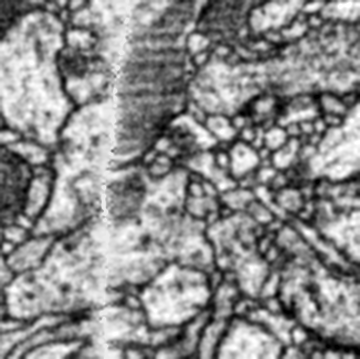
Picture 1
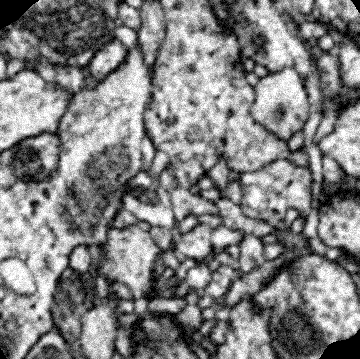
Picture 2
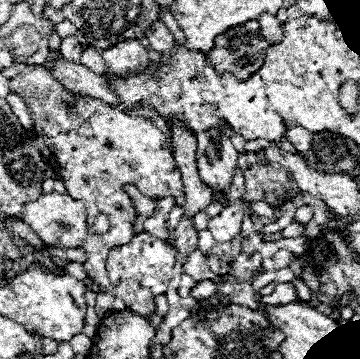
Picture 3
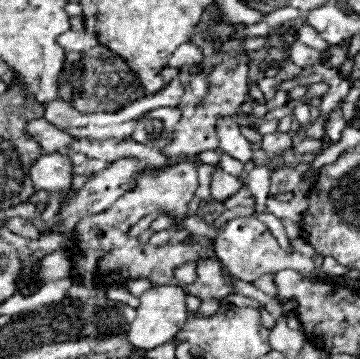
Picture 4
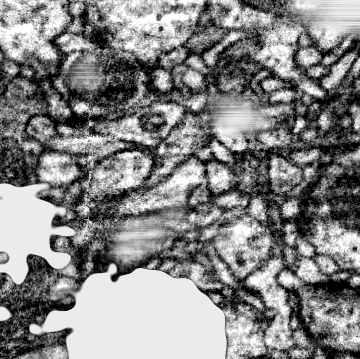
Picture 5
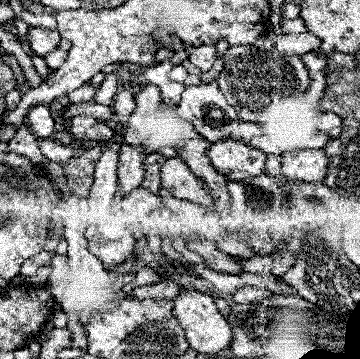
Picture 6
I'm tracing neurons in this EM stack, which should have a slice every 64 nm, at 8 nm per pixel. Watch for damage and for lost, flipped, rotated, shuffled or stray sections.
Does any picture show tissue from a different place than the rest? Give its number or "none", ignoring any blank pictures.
none

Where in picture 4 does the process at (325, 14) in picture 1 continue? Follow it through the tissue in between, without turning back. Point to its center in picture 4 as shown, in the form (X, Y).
(331, 22)

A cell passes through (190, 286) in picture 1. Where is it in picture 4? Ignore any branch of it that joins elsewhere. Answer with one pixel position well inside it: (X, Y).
(162, 313)

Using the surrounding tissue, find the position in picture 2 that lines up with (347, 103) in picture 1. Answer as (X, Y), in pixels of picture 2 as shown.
(211, 357)

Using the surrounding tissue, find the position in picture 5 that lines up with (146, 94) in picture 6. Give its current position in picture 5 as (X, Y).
(220, 94)

